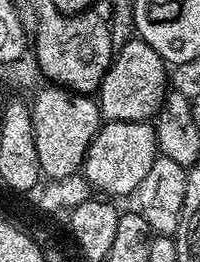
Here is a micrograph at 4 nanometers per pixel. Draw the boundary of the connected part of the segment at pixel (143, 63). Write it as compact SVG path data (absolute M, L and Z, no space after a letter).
M132 38L118 45L111 65L97 93L99 115L104 121L147 122L158 116L159 107L167 98L168 65L144 40Z

